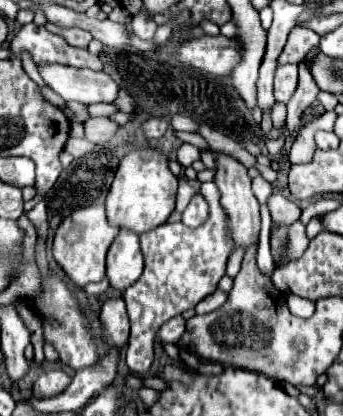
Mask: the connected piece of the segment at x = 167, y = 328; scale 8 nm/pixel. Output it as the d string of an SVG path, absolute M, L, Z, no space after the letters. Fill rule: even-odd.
M174 316L172 320L168 320L160 326L158 338L162 344L168 344L168 342L176 344L180 340L180 336L184 334L184 330L186 330L186 320L182 316Z

